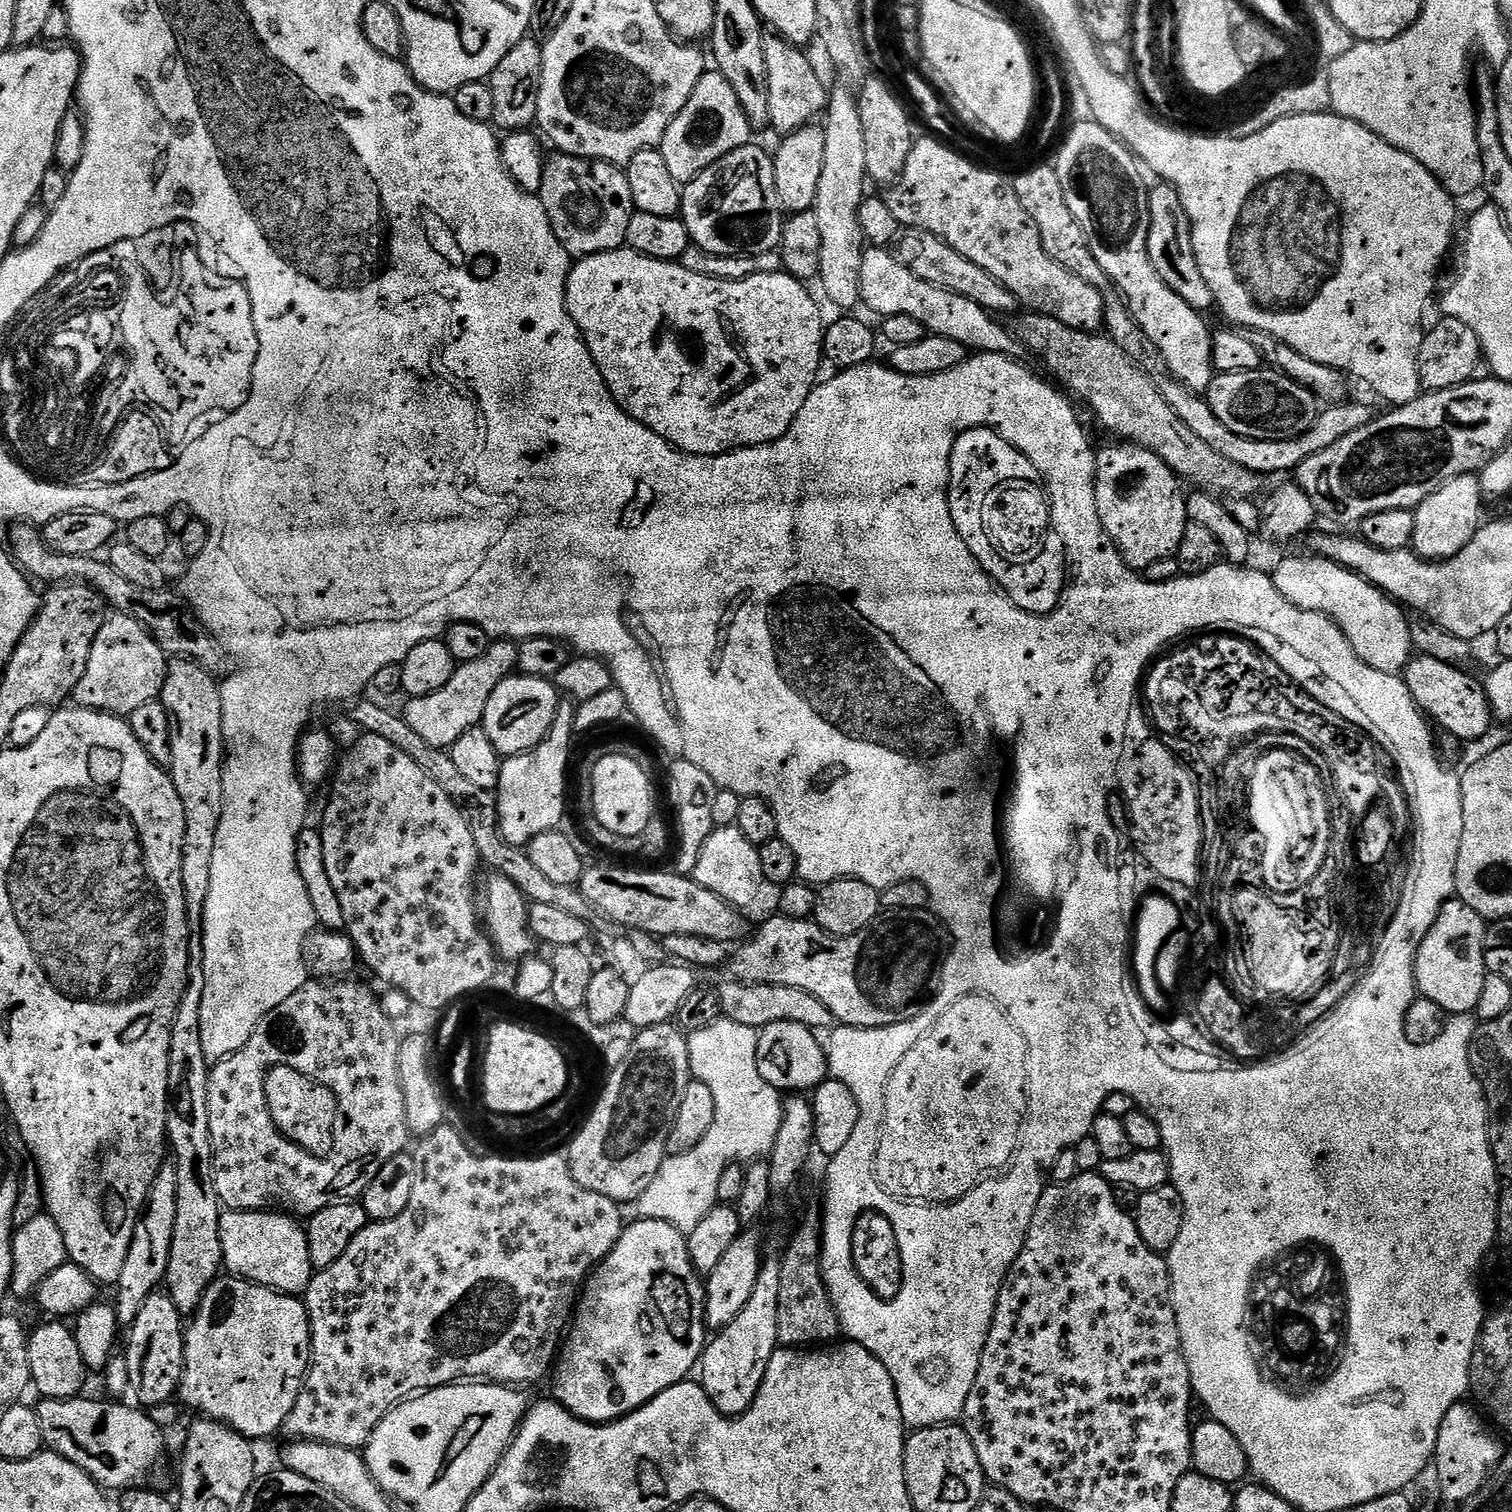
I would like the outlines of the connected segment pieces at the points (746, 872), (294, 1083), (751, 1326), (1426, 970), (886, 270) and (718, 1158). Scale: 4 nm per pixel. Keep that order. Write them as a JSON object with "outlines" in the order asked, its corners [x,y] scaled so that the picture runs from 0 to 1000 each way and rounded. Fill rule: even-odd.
{"outlines":[[[[474,548],[464,557],[464,565],[462,565],[462,573],[459,573],[457,581],[462,583],[470,591],[475,591],[481,598],[485,601],[493,602],[496,599],[497,595],[500,593],[500,591],[504,585],[506,581],[504,578],[504,567],[503,562],[491,549],[487,548]]],[[[194,706],[178,706],[175,712],[175,723],[179,741],[186,751],[200,759],[203,764],[216,765],[220,761],[223,741],[223,728],[220,722],[208,712],[200,711]]],[[[505,831],[501,849],[499,851],[499,856],[496,856],[496,861],[483,874],[483,877],[476,879],[474,884],[468,887],[466,896],[462,903],[462,914],[467,919],[470,927],[478,937],[488,937],[496,933],[501,919],[504,917],[504,911],[507,911],[507,906],[509,903],[509,898],[513,896],[516,886],[515,885],[515,853],[516,853],[517,831]]],[[[964,594],[957,595],[940,623],[937,634],[937,653],[939,659],[951,663],[958,671],[974,671],[980,658],[981,642],[981,618],[983,609]]],[[[575,163],[570,171],[570,189],[569,198],[571,203],[580,206],[582,210],[591,208],[602,208],[602,210],[607,210],[610,216],[616,222],[631,224],[631,226],[636,226],[638,231],[649,233],[662,233],[664,235],[673,235],[673,226],[669,220],[663,214],[661,215],[658,208],[653,204],[647,202],[647,200],[642,200],[642,197],[636,197],[636,194],[631,194],[625,190],[618,189],[610,184],[607,184],[598,175],[594,169],[589,169],[587,164]]],[[[481,673],[474,675],[461,683],[454,683],[456,694],[456,708],[458,713],[470,718],[470,724],[472,724],[472,745],[470,745],[467,753],[459,758],[459,761],[454,761],[454,763],[441,764],[438,771],[435,771],[435,776],[433,776],[433,782],[427,784],[423,791],[423,804],[427,807],[437,807],[444,810],[454,816],[458,815],[470,803],[470,800],[475,796],[475,782],[478,779],[478,774],[487,769],[500,769],[507,765],[515,753],[515,747],[519,741],[519,728],[517,720],[509,718],[504,710],[501,710],[501,687],[501,681],[491,679],[491,676],[485,676]]]]}

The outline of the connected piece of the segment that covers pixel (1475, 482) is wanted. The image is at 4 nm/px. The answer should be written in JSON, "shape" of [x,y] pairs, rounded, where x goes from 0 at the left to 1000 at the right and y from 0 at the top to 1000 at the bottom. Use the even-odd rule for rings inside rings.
{"shape":[[[978,314],[965,315],[958,317],[956,321],[948,324],[943,332],[937,335],[935,343],[935,356],[933,360],[942,370],[958,370],[964,368],[970,360],[974,358],[975,353],[980,349],[983,329],[979,323]]]}

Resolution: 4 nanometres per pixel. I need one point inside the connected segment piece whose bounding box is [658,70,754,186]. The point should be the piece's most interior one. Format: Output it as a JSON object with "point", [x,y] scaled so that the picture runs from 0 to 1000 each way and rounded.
{"point":[472,82]}

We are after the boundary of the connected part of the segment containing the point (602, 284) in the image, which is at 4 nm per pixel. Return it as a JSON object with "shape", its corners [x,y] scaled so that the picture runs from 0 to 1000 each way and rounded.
{"shape":[[[413,163],[407,164],[403,168],[387,169],[379,174],[374,189],[374,202],[386,220],[390,234],[394,237],[401,255],[405,259],[405,263],[412,272],[433,284],[433,287],[438,291],[442,291],[445,296],[458,302],[476,302],[479,299],[500,296],[502,294],[509,294],[517,290],[530,271],[532,265],[536,263],[538,256],[537,249],[542,247],[544,241],[544,214],[542,202],[537,201],[536,197],[532,196],[529,190],[531,190],[528,189],[527,186],[519,179],[503,179],[494,185],[472,185],[461,180],[453,180],[450,173],[432,173],[429,169],[421,169],[419,165]]]}

